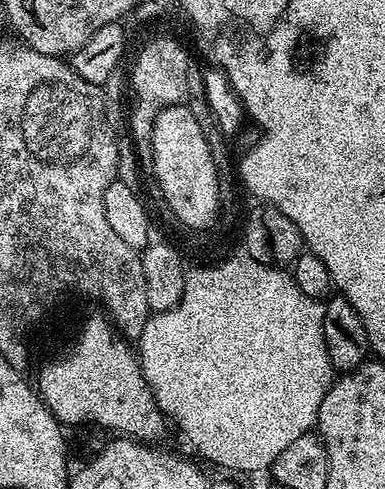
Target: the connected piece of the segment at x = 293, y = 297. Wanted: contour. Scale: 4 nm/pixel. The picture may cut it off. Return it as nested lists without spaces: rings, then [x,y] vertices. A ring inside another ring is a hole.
[[[237,253],[232,257],[222,258],[221,264],[215,268],[190,270],[185,277],[183,297],[179,305],[175,305],[175,309],[170,311],[150,314],[139,340],[141,372],[145,375],[147,385],[162,415],[166,420],[171,421],[172,426],[174,423],[185,434],[186,441],[202,455],[200,458],[206,464],[214,463],[225,471],[263,471],[265,473],[270,470],[275,459],[283,453],[283,449],[287,449],[297,438],[310,434],[316,428],[319,405],[323,405],[323,397],[327,397],[333,385],[335,372],[327,357],[327,345],[323,333],[324,312],[325,303],[320,299],[307,297],[307,293],[299,290],[299,285],[295,285],[292,274],[288,270],[268,267],[255,261],[250,255]]]

